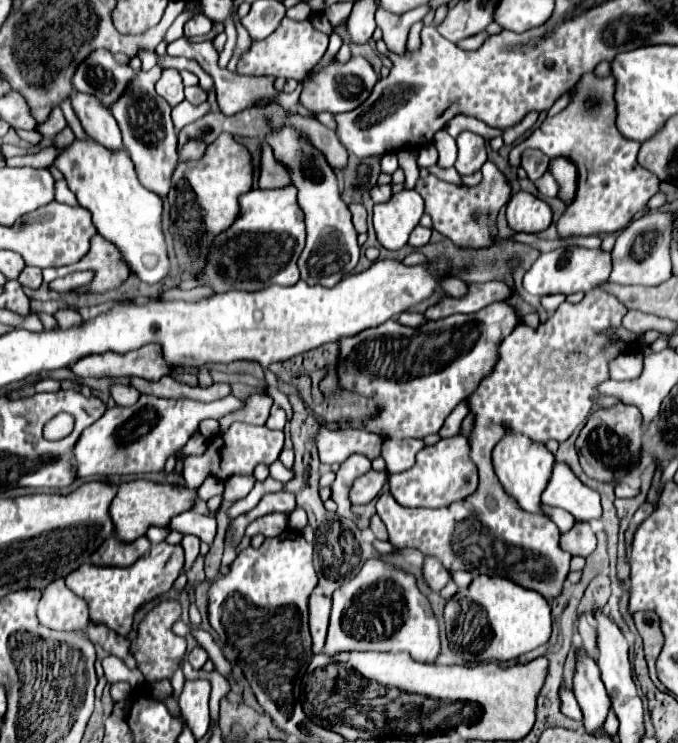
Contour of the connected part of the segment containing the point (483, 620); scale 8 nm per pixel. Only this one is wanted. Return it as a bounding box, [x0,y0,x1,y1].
[445,576,551,662]

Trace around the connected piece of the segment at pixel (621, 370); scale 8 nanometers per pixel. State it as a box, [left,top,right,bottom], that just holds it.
[611,352,643,380]

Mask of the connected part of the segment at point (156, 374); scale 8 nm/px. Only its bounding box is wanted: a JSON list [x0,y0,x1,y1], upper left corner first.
[71,344,169,380]

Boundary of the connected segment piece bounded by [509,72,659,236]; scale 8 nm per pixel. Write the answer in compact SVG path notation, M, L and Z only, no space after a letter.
M589 72L589 74L581 76L581 80L571 88L571 102L567 104L567 108L563 108L559 114L555 114L551 118L545 118L545 122L529 138L525 138L521 144L517 144L509 154L509 164L511 166L519 166L521 164L521 154L529 148L541 150L549 158L563 156L563 158L569 158L571 162L575 162L575 166L579 170L579 180L577 180L579 188L577 188L573 204L565 210L565 214L557 222L557 228L559 228L561 236L591 236L591 234L619 232L619 230L627 228L627 224L633 220L633 216L637 212L647 212L649 198L659 192L657 176L653 176L649 170L645 170L637 164L639 144L635 144L633 140L623 138L621 132L615 126L617 102L613 98L613 94L615 94L613 74L609 74L605 78L597 76L595 72Z

